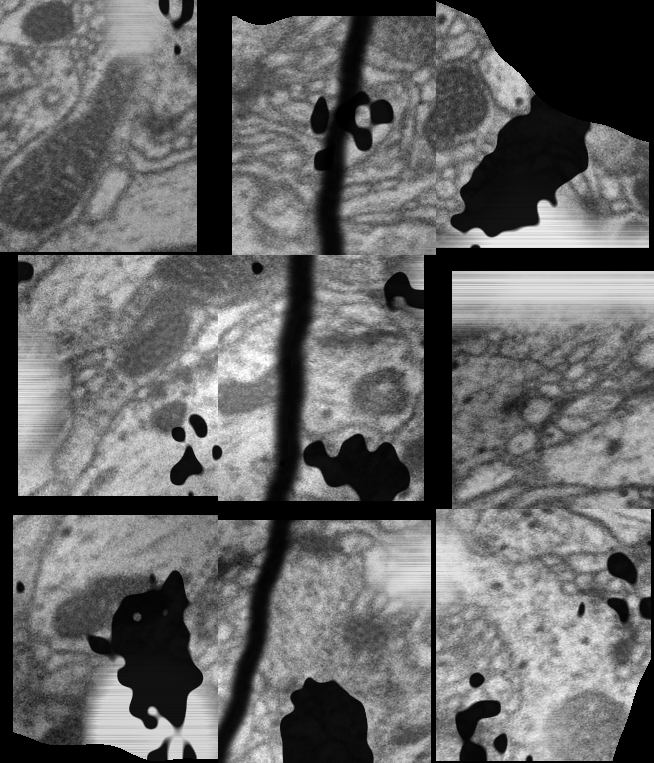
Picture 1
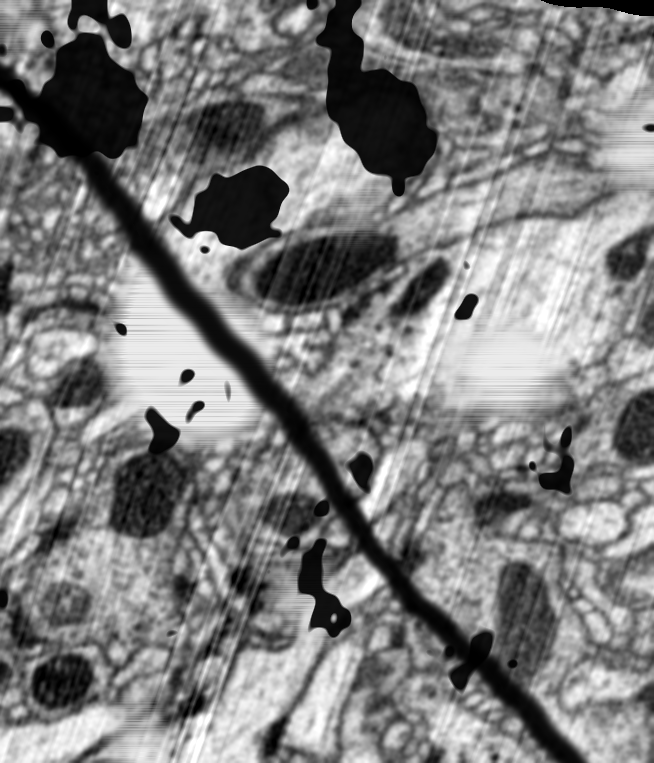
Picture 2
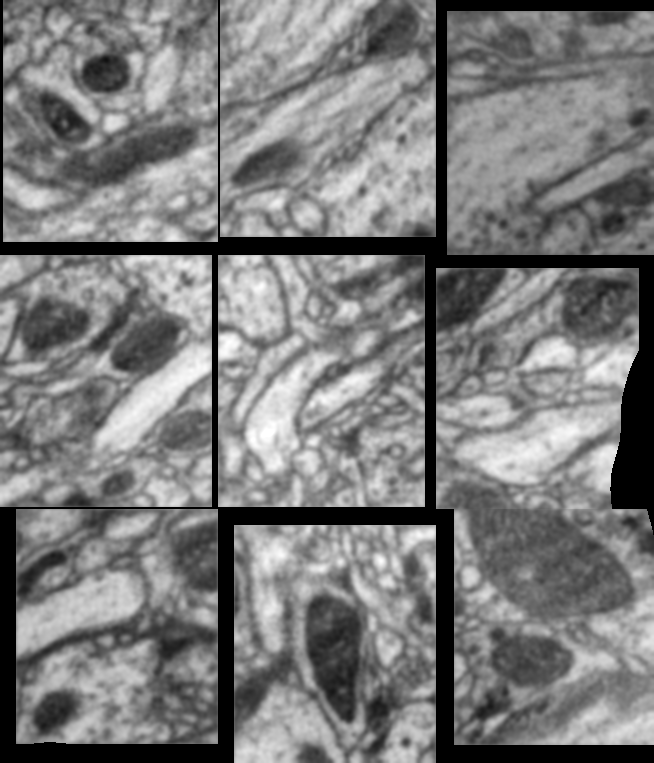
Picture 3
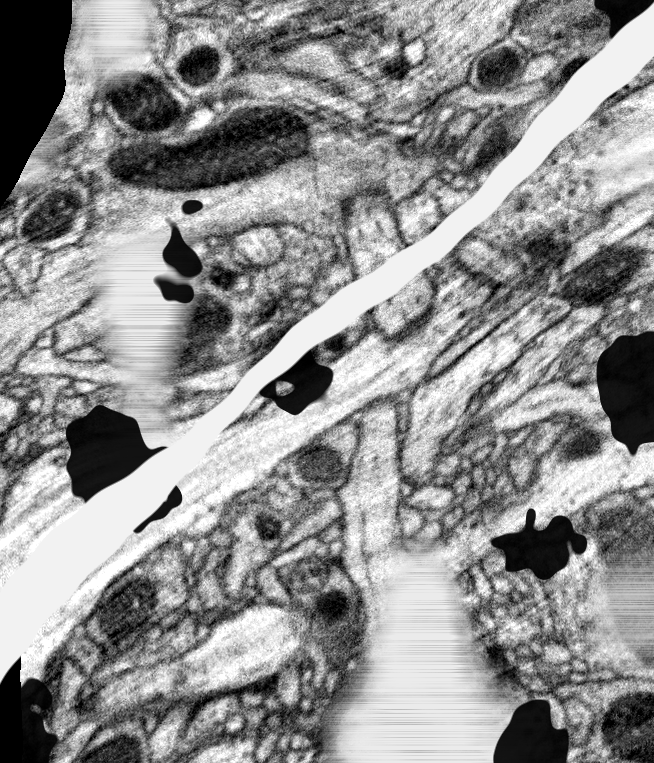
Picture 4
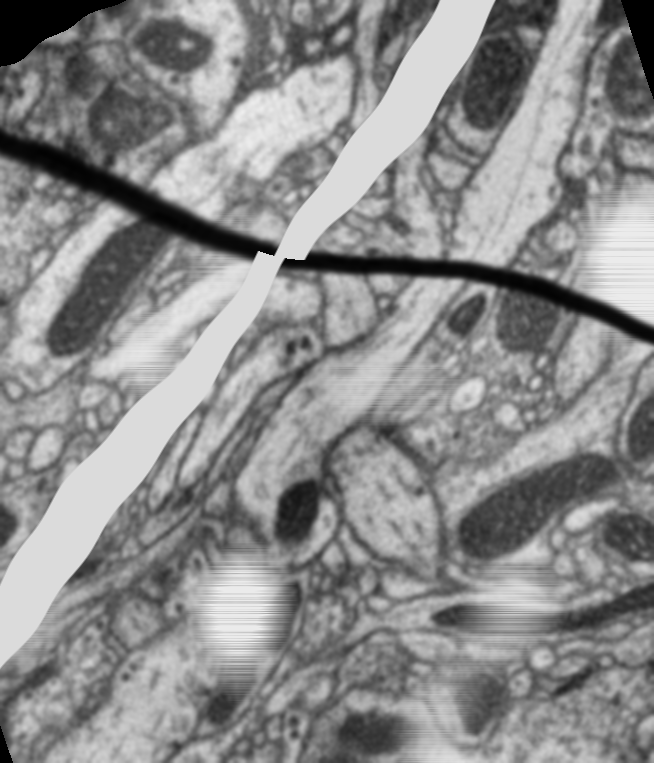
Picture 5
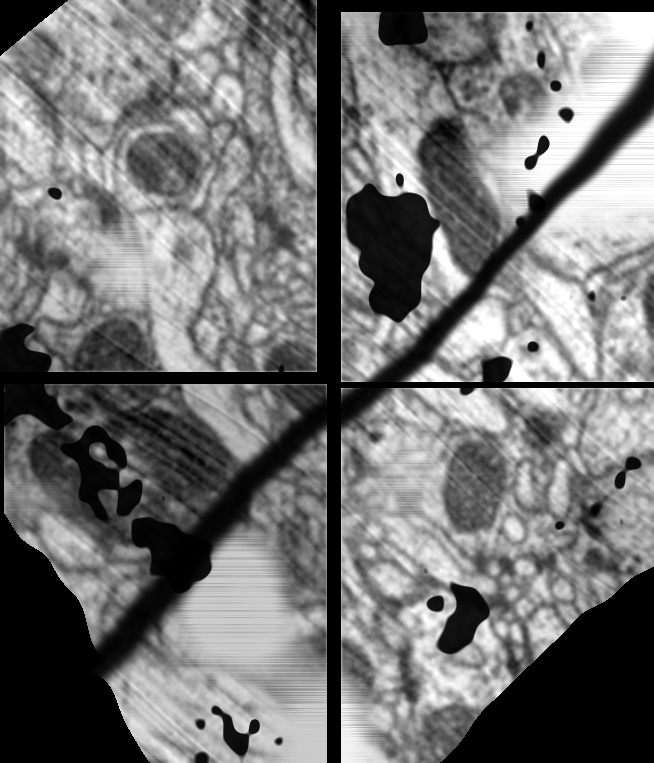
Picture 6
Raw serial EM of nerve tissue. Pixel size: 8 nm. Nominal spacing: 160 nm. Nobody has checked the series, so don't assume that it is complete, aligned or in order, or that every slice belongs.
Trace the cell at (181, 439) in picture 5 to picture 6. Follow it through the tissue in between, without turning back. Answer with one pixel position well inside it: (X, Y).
(307, 83)

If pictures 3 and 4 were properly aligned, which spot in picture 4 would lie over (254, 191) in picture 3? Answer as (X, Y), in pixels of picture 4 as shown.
(373, 209)

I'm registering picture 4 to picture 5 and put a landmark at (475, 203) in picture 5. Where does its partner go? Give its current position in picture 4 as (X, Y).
(185, 517)

